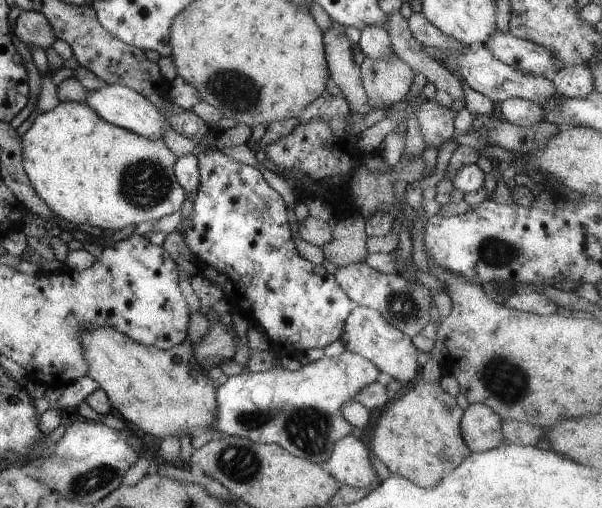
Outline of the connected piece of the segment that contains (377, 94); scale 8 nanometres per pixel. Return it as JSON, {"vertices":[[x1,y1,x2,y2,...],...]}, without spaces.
{"vertices":[[397,54,390,58,365,57,360,70,369,105,390,111,395,103,404,101,417,74]]}

